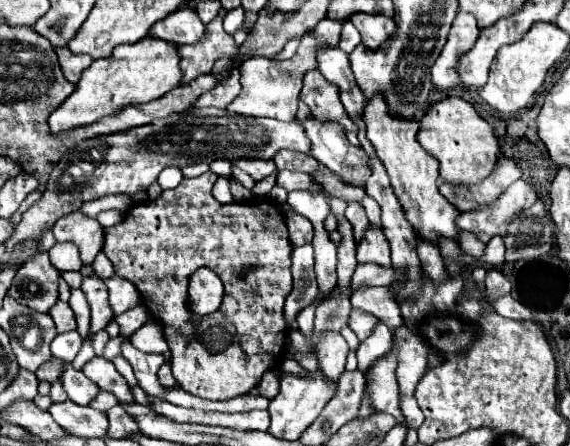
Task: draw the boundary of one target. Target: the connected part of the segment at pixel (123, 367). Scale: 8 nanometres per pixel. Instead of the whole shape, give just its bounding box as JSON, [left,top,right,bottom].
[113,355,137,387]

